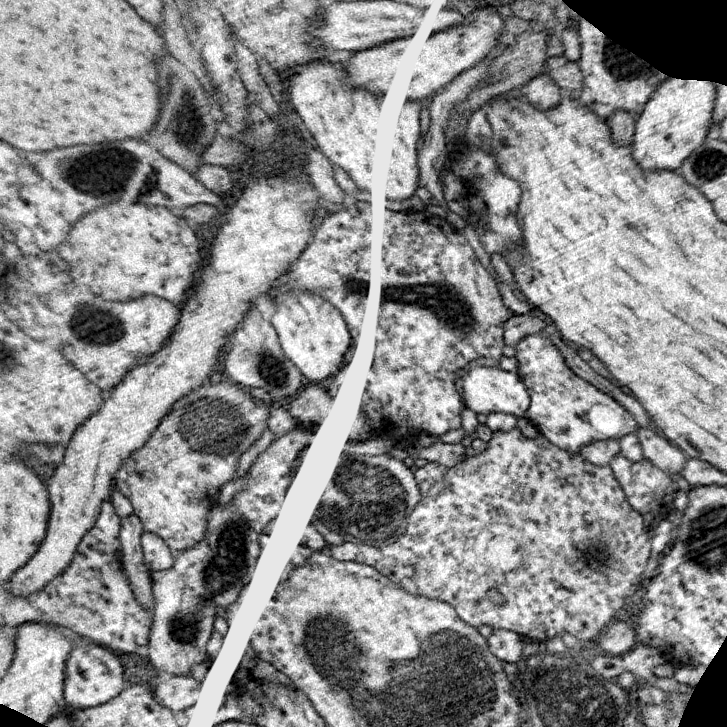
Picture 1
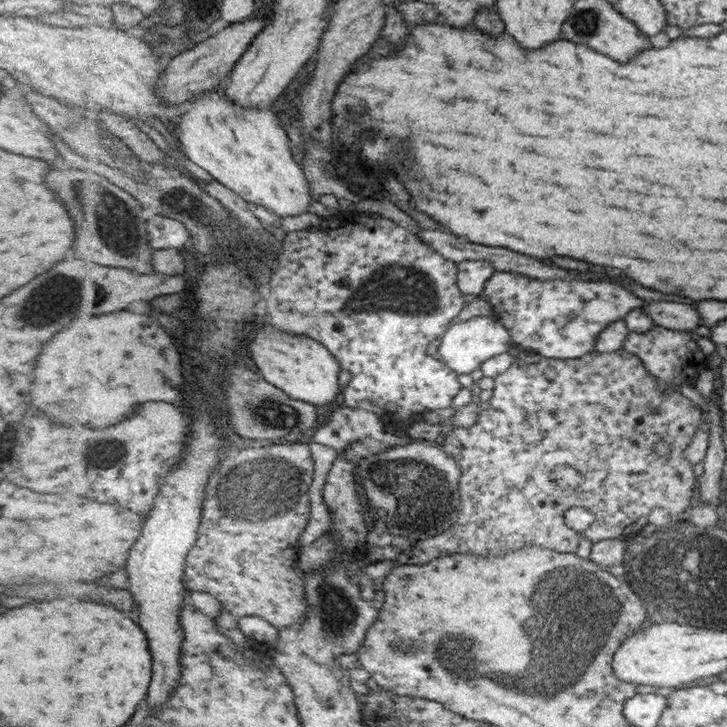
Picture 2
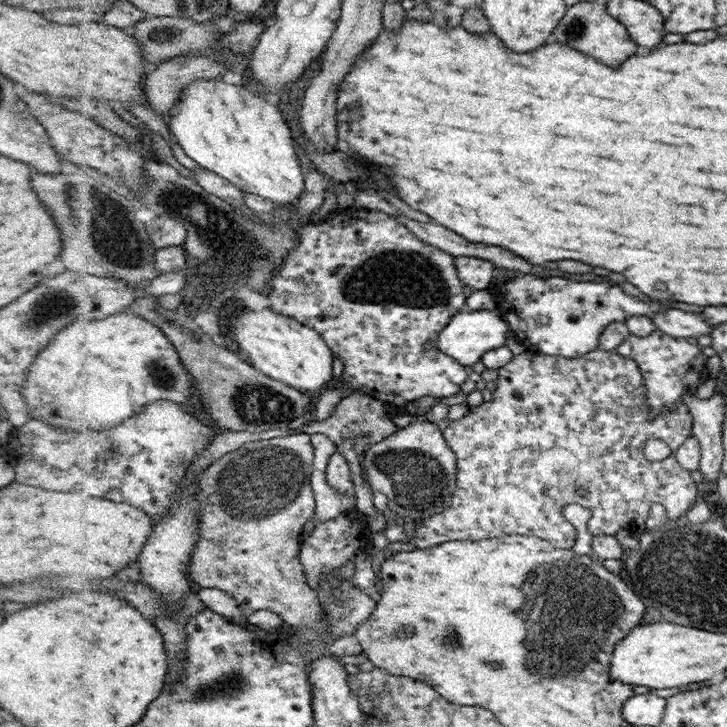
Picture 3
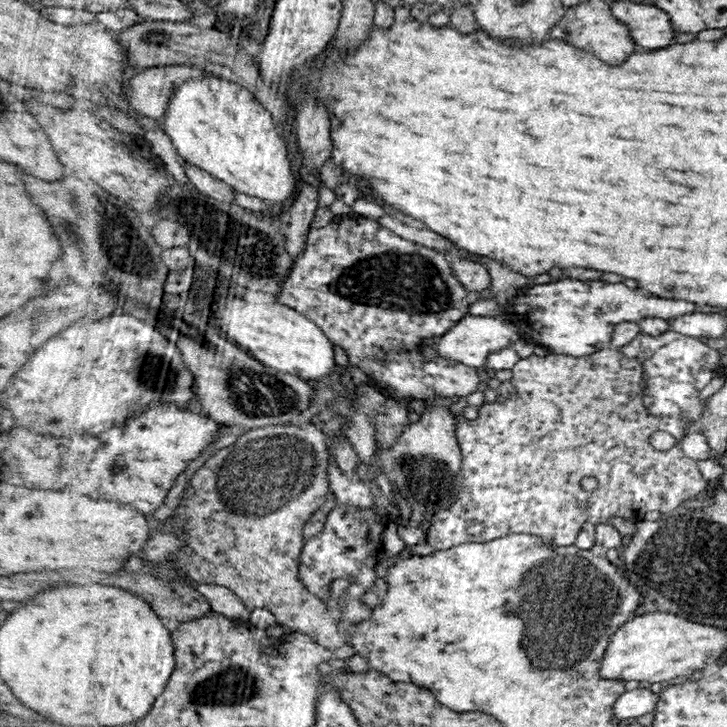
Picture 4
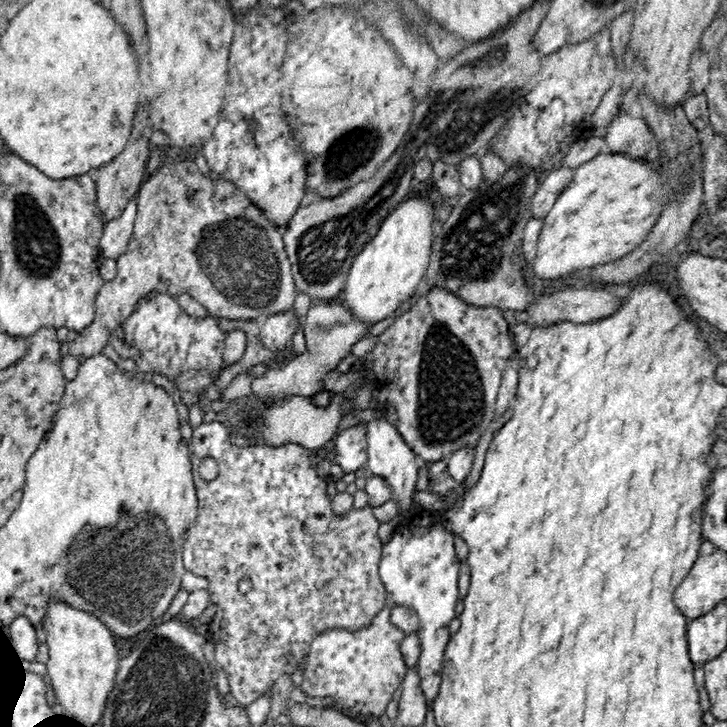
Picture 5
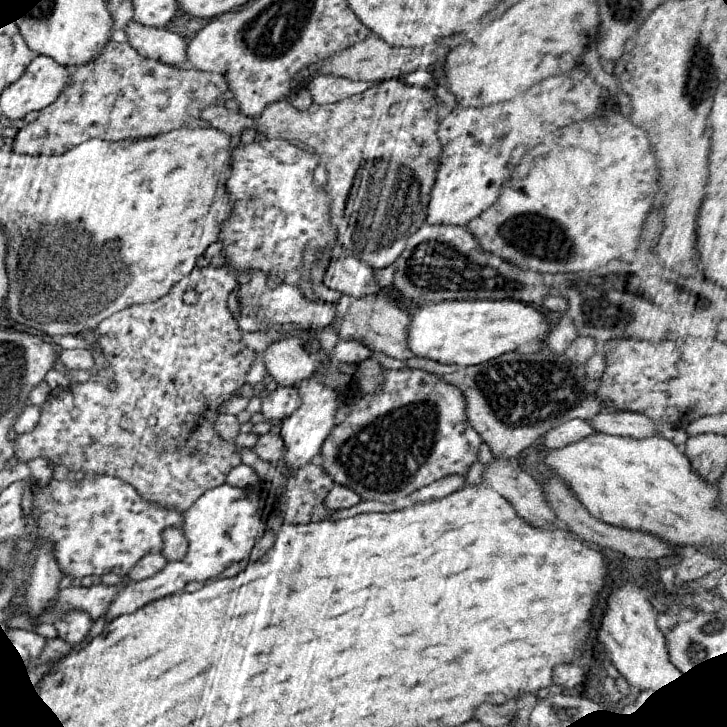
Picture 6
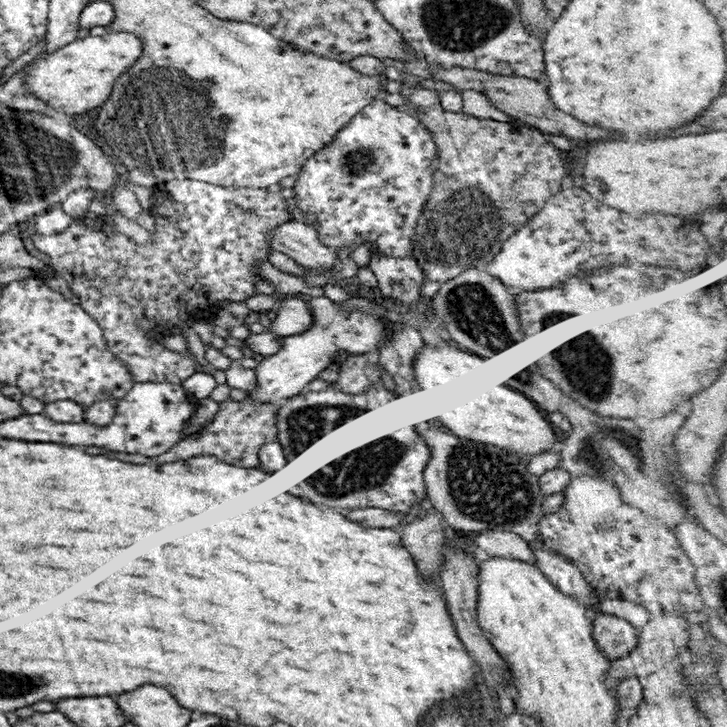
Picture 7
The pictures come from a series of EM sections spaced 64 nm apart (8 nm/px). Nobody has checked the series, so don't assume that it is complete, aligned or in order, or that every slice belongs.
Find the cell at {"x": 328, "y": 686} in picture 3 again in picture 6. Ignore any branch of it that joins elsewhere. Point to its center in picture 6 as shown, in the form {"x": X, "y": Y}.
{"x": 155, "y": 44}

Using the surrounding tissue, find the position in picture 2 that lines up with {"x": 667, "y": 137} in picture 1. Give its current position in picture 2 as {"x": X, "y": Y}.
{"x": 538, "y": 20}

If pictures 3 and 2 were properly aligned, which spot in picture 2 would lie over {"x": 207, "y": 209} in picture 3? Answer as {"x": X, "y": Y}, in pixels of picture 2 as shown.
{"x": 208, "y": 211}

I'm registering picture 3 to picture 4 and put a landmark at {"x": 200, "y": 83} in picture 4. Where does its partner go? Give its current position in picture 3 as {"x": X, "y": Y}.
{"x": 201, "y": 77}

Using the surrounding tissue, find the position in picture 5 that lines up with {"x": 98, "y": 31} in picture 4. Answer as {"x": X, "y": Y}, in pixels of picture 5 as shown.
{"x": 687, "y": 94}

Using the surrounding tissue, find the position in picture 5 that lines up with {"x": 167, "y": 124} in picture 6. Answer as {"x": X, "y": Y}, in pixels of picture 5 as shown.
{"x": 56, "y": 393}

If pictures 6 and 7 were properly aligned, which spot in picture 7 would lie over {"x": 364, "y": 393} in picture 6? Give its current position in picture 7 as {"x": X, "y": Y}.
{"x": 343, "y": 378}

